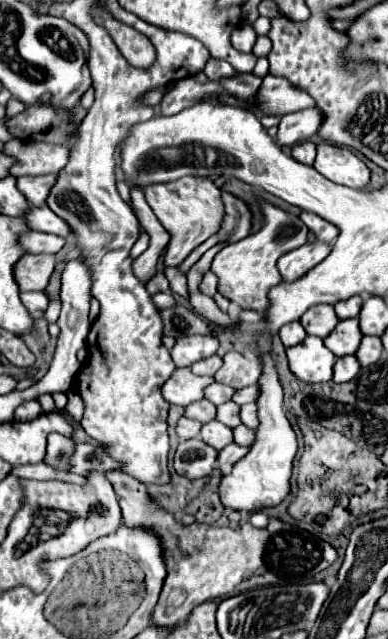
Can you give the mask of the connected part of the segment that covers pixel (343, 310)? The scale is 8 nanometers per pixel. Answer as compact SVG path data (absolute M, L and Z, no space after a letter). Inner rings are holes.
M351 296L347 300L341 300L337 302L333 308L335 308L335 314L339 320L345 320L345 318L355 318L359 314L359 308L363 304L363 298L361 296Z

